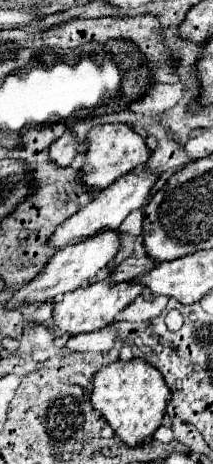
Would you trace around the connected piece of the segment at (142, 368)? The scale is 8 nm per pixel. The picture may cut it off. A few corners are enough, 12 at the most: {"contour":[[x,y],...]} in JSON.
{"contour":[[143,359],[93,377],[93,409],[121,441],[145,443],[171,391]]}

